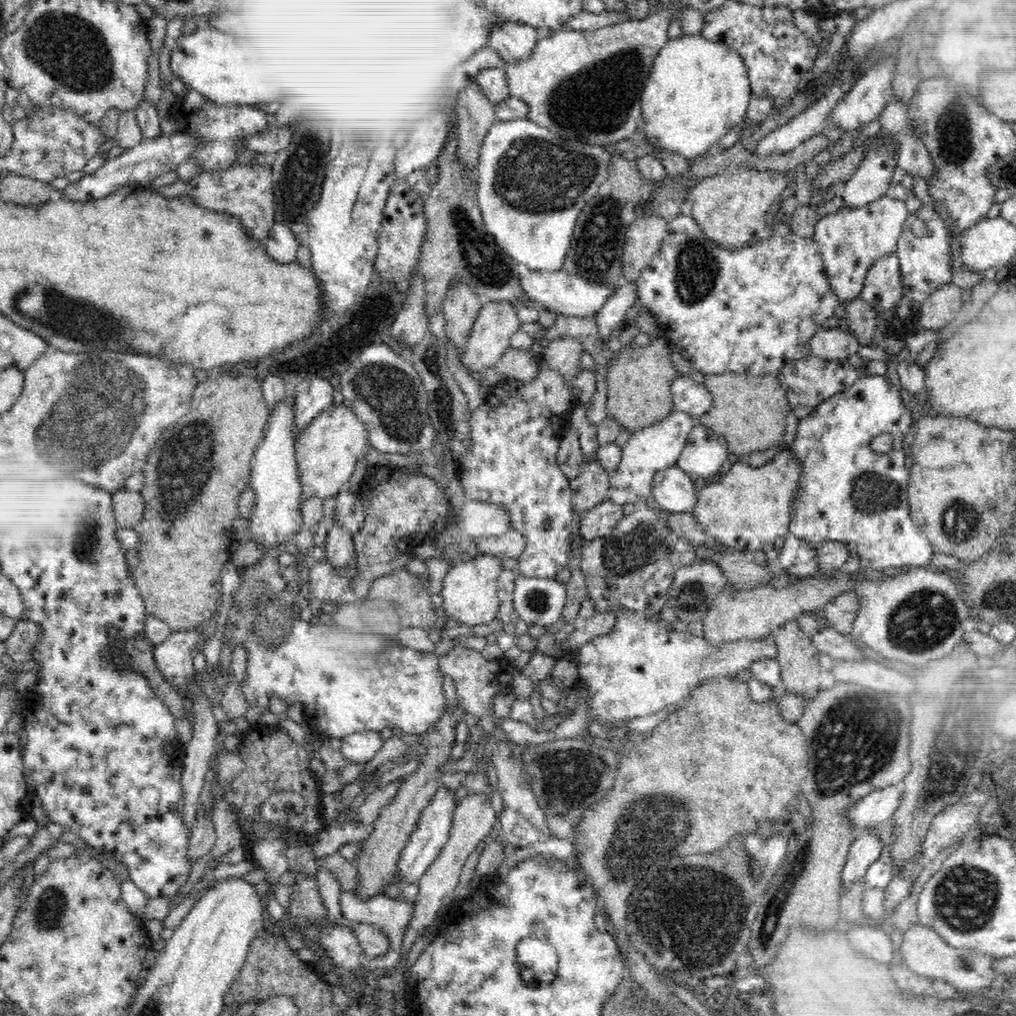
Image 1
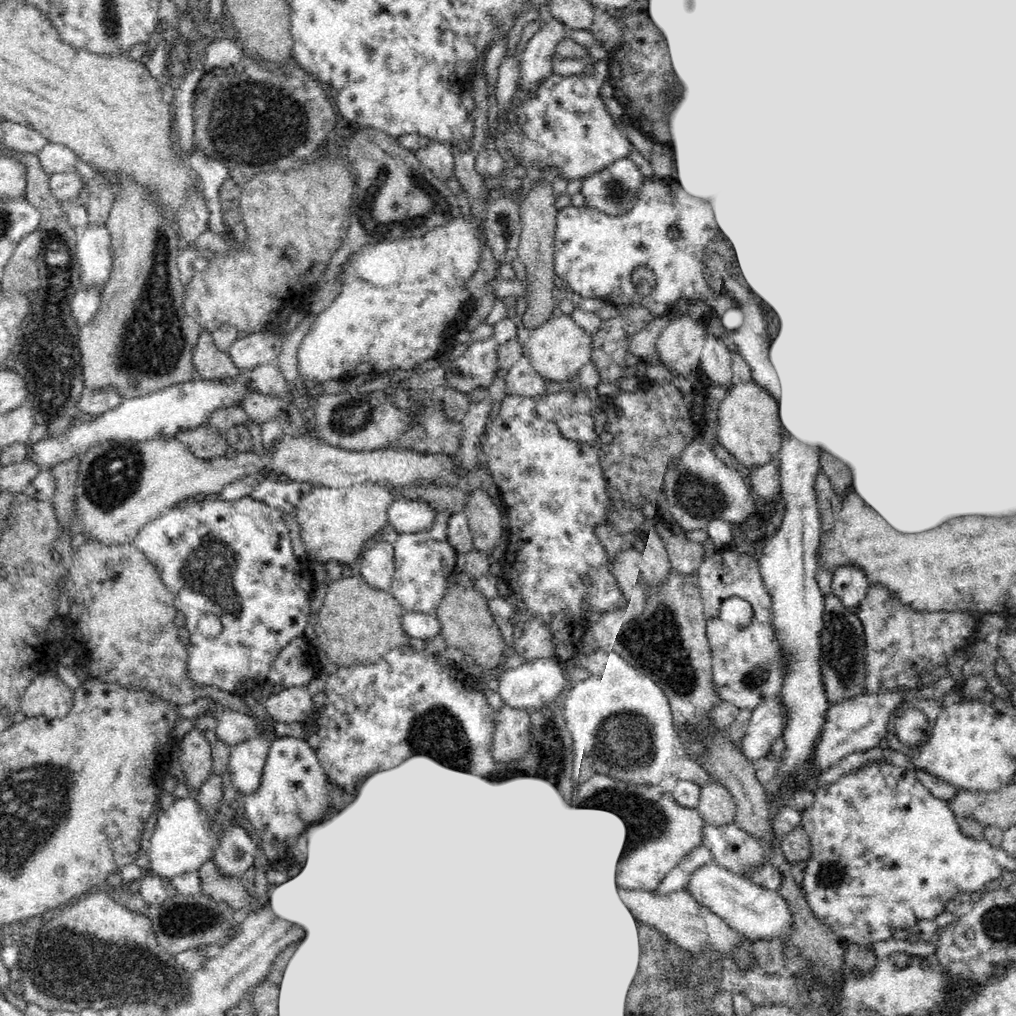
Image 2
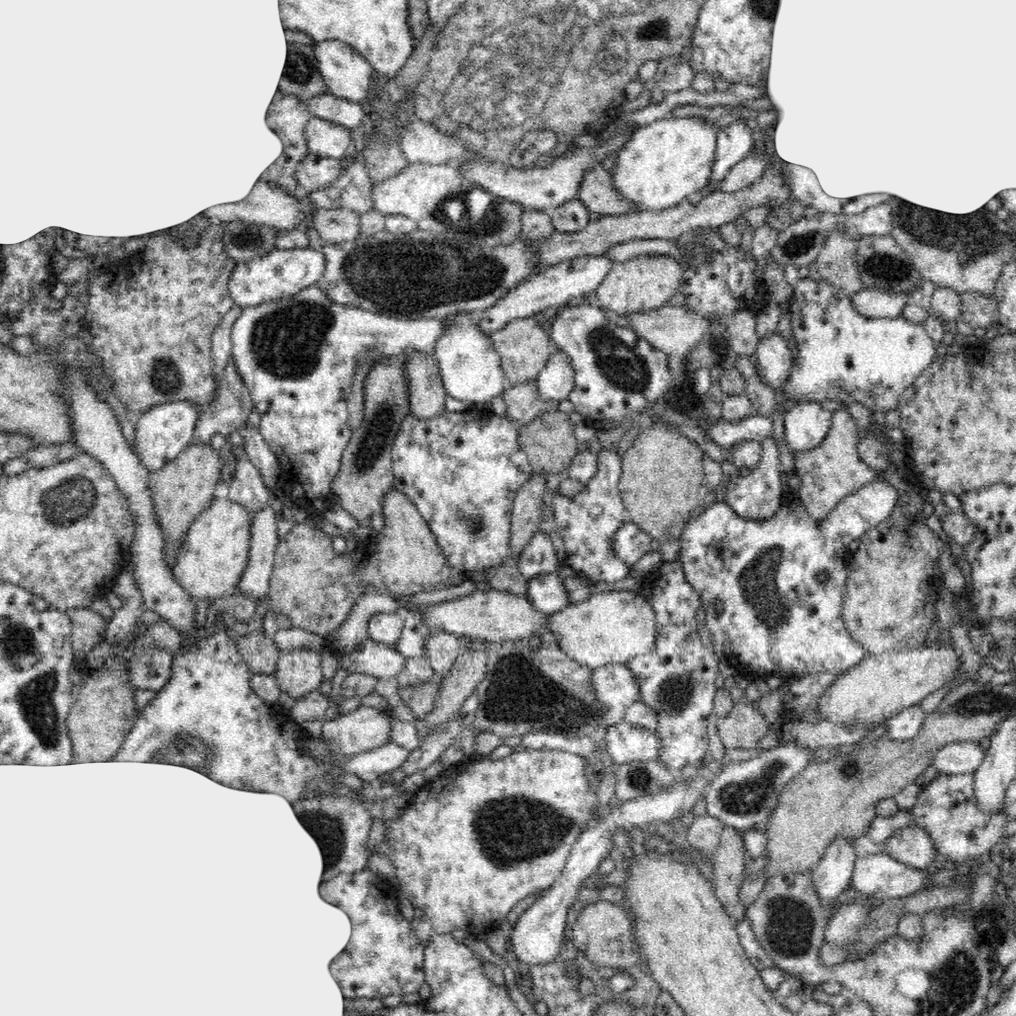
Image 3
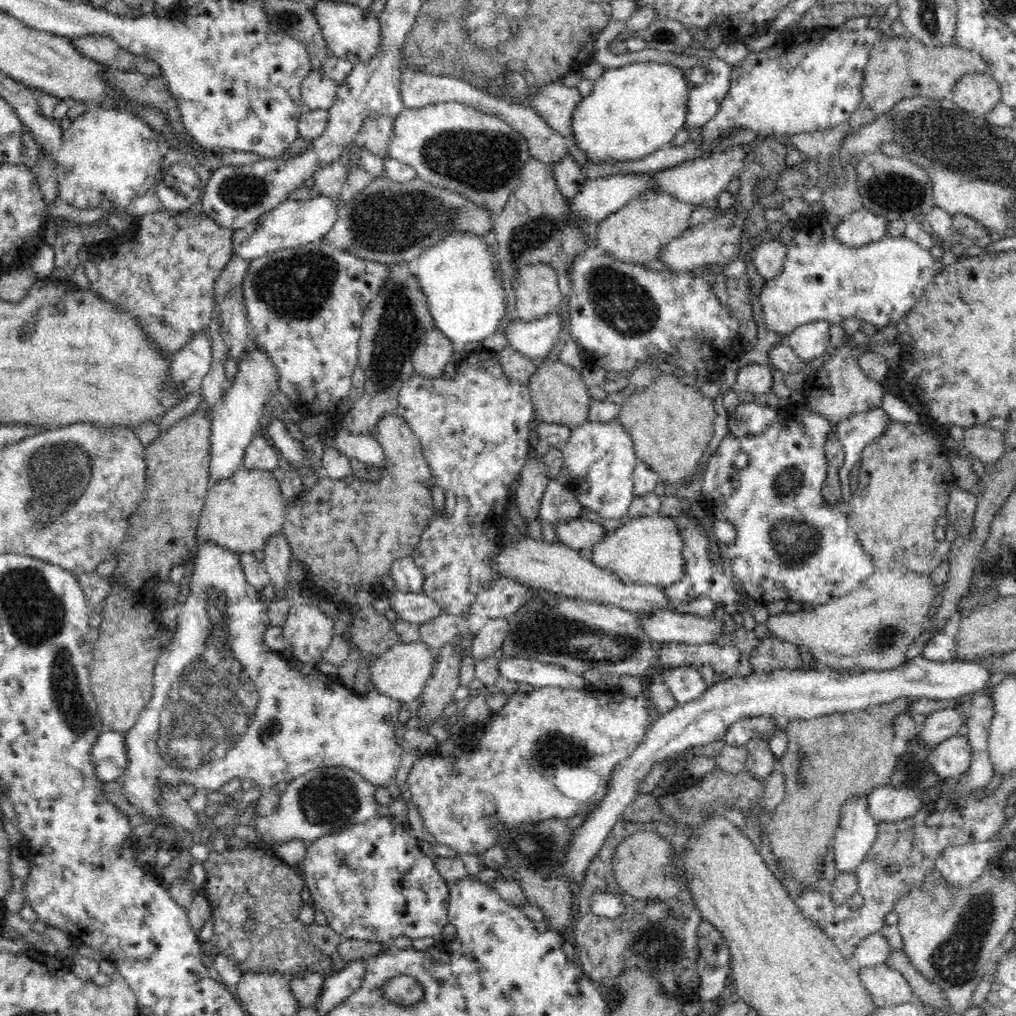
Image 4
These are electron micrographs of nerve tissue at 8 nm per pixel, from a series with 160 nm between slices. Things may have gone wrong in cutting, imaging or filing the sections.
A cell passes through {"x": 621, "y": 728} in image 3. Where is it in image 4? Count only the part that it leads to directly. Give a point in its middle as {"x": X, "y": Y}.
{"x": 686, "y": 683}

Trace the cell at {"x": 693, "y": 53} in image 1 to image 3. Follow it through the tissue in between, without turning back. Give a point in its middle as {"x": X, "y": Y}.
{"x": 663, "y": 163}

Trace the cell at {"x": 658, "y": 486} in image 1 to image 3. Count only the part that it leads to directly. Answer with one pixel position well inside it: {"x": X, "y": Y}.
{"x": 548, "y": 594}

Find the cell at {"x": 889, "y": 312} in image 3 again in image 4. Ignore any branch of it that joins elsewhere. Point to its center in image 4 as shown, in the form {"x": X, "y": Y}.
{"x": 864, "y": 227}

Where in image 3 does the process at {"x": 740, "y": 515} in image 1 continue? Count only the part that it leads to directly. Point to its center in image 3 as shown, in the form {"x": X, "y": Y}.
{"x": 612, "y": 627}

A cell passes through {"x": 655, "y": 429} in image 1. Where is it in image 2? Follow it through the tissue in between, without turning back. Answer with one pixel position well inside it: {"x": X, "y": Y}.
{"x": 423, "y": 561}

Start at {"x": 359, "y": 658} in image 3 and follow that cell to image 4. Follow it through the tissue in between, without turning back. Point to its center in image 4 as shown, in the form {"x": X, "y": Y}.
{"x": 414, "y": 608}

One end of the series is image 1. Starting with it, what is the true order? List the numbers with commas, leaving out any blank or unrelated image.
1, 2, 4, 3

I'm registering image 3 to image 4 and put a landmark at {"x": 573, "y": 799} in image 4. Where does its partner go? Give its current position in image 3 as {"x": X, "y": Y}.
{"x": 543, "y": 864}

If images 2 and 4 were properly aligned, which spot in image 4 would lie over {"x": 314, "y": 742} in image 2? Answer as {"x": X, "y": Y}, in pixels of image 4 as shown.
{"x": 744, "y": 339}

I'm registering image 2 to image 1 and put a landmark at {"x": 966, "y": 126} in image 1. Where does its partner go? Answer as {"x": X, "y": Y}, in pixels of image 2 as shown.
{"x": 229, "y": 951}

